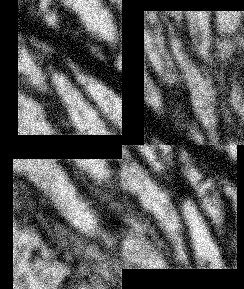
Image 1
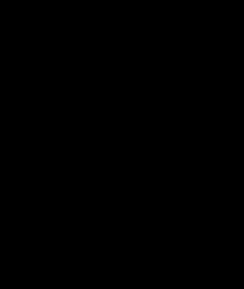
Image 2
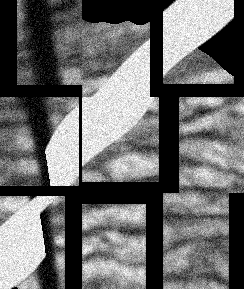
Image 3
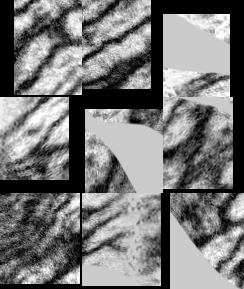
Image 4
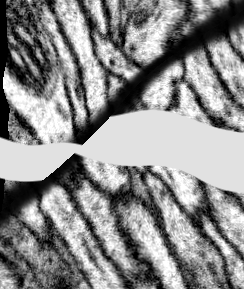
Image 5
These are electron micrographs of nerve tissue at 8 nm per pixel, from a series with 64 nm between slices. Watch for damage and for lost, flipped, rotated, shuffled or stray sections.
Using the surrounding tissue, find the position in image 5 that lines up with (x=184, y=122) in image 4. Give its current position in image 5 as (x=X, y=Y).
(x=82, y=187)

